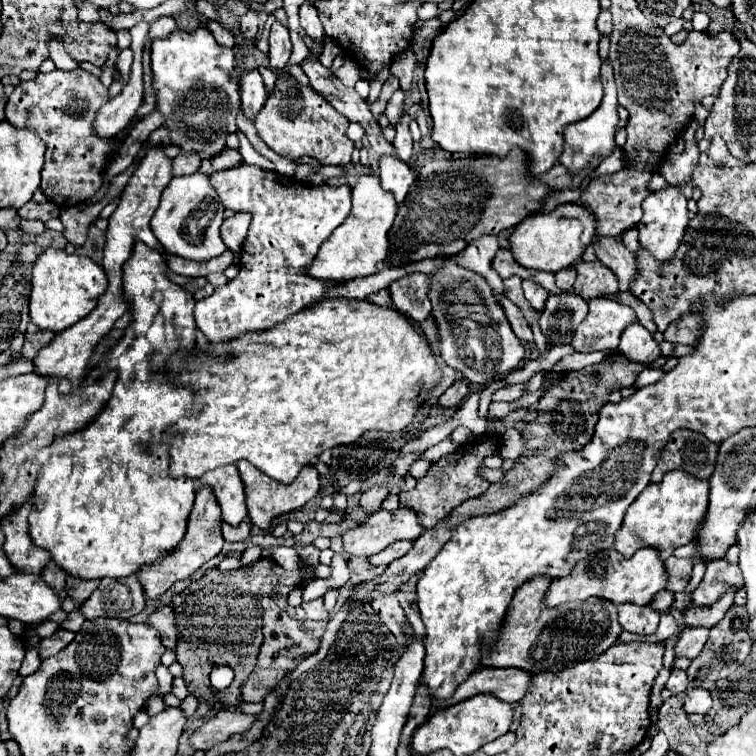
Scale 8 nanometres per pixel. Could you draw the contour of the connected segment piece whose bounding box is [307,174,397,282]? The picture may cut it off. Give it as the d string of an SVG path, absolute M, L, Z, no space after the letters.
M367 174L355 180L351 200L353 200L351 214L319 248L315 260L311 262L311 268L307 268L307 276L317 276L317 280L327 280L327 282L345 282L357 276L375 274L377 266L387 258L389 250L387 236L397 216L393 194L381 188L379 176Z

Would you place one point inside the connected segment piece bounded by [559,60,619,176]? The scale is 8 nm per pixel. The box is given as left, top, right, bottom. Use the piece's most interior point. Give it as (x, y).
(595, 136)

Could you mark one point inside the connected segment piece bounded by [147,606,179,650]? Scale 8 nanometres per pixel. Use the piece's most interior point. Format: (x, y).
(162, 619)

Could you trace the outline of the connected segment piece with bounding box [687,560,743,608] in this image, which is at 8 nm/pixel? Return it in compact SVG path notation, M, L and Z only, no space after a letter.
M727 560L709 562L707 570L705 570L705 576L703 576L703 582L697 586L695 596L691 594L691 600L689 600L687 608L711 606L729 586L743 588L743 576L739 572L739 566L731 564Z

